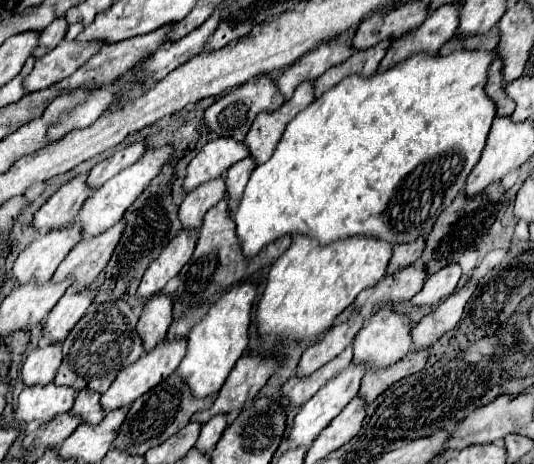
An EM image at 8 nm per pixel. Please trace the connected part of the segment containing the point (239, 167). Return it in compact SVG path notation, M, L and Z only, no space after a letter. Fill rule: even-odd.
M247 156L247 158L239 160L237 164L233 164L233 166L227 170L225 180L227 180L227 194L231 196L231 200L229 200L231 212L235 212L235 208L239 206L241 196L243 196L243 190L245 190L245 184L247 184L251 172L255 170L255 166L257 166L257 164Z

